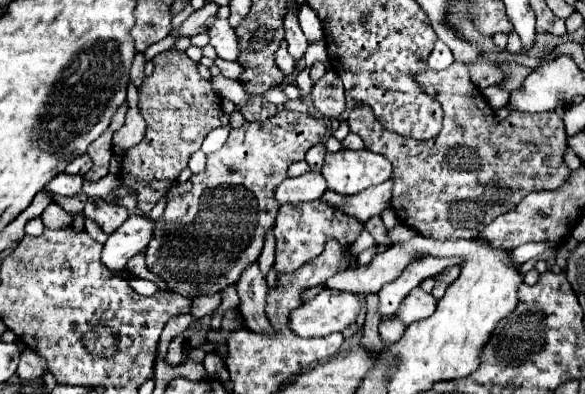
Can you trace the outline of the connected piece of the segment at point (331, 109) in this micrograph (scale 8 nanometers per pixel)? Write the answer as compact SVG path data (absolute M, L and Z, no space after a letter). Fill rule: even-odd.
M328 70L328 74L316 82L308 96L314 102L314 108L324 116L340 116L344 112L344 88L334 70Z

